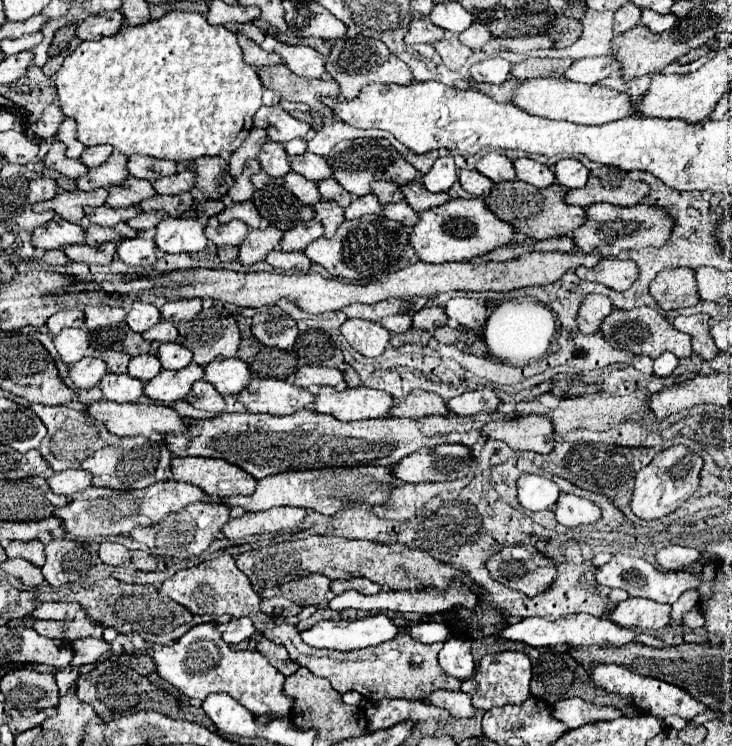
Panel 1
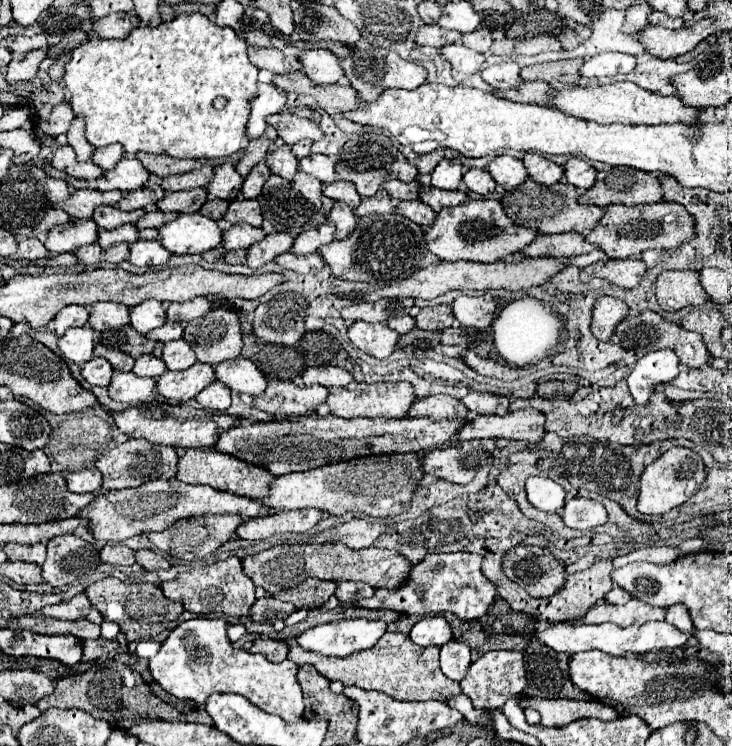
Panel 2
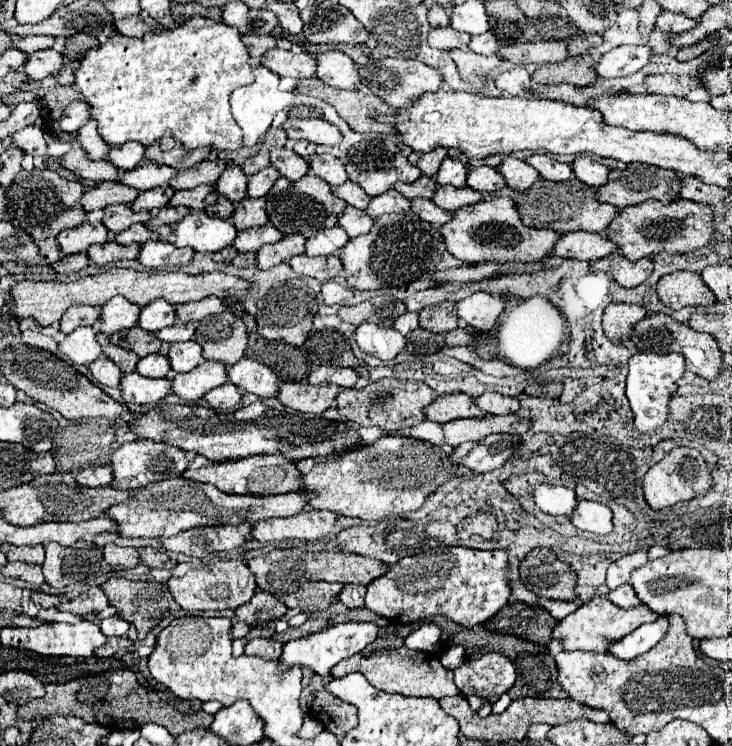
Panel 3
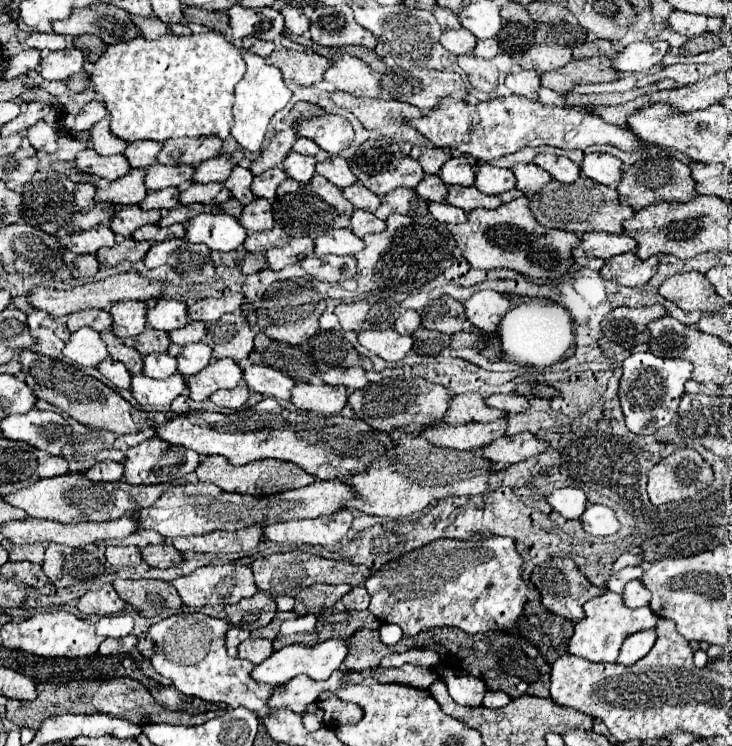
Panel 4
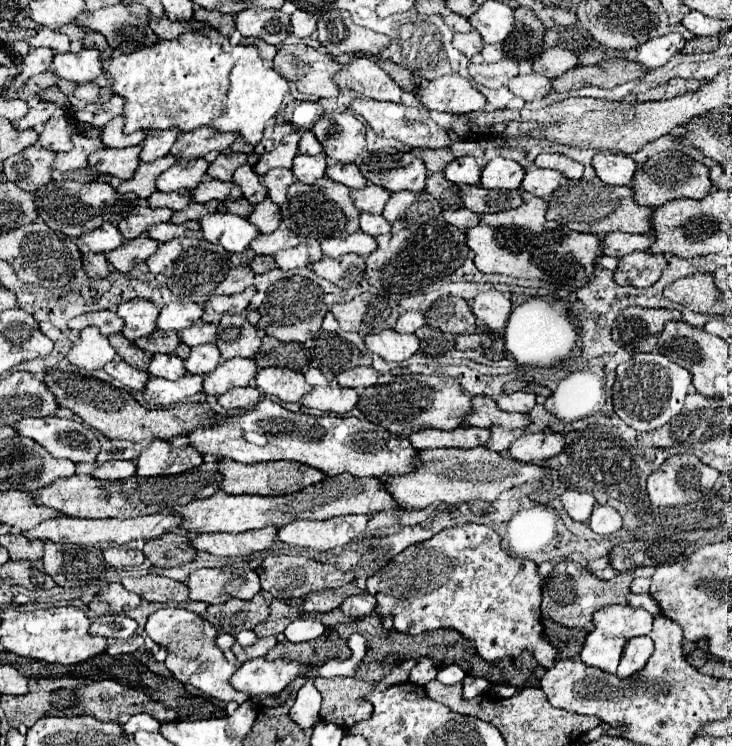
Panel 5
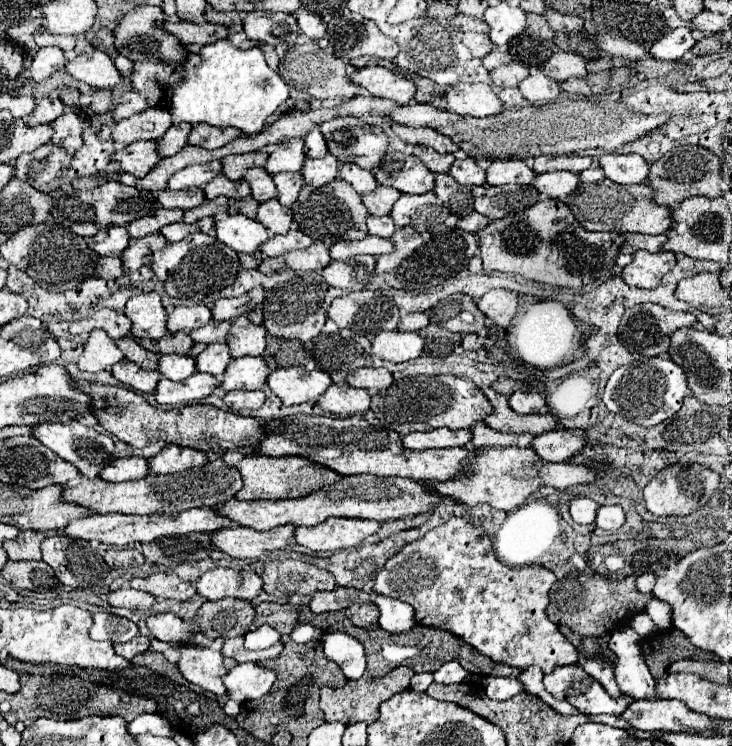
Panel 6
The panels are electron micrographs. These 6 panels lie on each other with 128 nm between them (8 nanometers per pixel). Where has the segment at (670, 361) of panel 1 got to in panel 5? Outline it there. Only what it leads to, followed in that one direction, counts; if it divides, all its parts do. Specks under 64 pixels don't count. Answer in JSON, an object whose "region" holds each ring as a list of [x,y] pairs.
{"region":[[[652,350],[650,354],[634,354],[616,370],[614,410],[630,428],[638,432],[656,430],[680,414],[684,398],[688,394],[690,380],[692,374],[686,368],[670,362],[658,350]]]}

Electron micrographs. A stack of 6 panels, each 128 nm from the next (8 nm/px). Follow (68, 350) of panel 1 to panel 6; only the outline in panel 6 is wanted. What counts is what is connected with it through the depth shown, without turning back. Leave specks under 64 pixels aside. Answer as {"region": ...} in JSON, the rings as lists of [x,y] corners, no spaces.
{"region":[[[92,330],[84,344],[84,352],[78,360],[78,368],[84,372],[102,372],[110,370],[112,364],[120,362],[122,358],[122,352],[114,344],[114,340],[108,338],[106,332]]]}

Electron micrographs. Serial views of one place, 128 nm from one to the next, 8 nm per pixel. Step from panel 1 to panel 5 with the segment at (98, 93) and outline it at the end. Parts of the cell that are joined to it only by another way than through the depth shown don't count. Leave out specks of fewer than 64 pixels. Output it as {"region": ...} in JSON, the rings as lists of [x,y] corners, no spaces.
{"region":[[[186,32],[178,40],[160,40],[154,46],[138,48],[132,54],[120,54],[116,58],[110,58],[110,62],[106,64],[112,94],[124,98],[124,134],[168,128],[176,128],[178,132],[190,132],[200,126],[210,126],[212,120],[220,116],[226,108],[230,70],[232,58],[222,52],[222,46],[216,44],[212,38],[196,32]]]}

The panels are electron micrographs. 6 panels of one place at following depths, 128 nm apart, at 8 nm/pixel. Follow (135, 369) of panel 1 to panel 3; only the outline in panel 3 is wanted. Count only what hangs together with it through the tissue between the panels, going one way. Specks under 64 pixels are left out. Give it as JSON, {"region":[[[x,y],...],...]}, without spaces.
{"region":[[[148,354],[146,358],[140,358],[136,372],[148,378],[172,378],[174,376],[174,370],[170,368],[168,358],[160,354]]]}

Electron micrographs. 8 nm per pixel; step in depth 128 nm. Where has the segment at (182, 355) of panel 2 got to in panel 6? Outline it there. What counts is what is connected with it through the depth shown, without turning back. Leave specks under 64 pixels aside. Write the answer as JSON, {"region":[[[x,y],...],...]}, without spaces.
{"region":[[[210,344],[196,356],[198,372],[208,372],[212,376],[222,376],[228,362],[230,362],[230,348],[228,344]]]}

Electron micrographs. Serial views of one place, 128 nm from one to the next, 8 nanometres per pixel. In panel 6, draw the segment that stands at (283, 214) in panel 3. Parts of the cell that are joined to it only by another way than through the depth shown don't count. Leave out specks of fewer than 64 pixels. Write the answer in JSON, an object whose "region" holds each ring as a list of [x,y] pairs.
{"region":[[[336,178],[332,182],[328,182],[322,188],[314,188],[314,186],[304,186],[300,190],[300,196],[296,200],[296,204],[290,206],[292,208],[292,220],[296,222],[296,226],[312,236],[312,240],[320,240],[324,244],[334,244],[338,240],[360,240],[364,238],[366,232],[366,208],[362,204],[360,194],[344,180]]]}

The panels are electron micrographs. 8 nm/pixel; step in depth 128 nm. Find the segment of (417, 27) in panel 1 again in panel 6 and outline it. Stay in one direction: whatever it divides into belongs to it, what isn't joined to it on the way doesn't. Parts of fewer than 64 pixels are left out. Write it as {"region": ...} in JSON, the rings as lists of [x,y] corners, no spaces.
{"region":[[[466,32],[462,44],[468,46],[472,56],[476,58],[484,58],[494,48],[494,44],[486,38],[486,34],[474,34],[474,32]]]}

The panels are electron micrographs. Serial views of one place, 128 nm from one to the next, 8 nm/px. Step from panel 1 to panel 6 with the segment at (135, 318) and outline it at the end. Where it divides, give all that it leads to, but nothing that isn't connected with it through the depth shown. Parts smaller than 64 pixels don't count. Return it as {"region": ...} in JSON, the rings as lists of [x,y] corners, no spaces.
{"region":[[[176,306],[172,314],[168,314],[166,328],[168,332],[190,332],[194,328],[200,328],[212,320],[212,314],[206,306]]]}

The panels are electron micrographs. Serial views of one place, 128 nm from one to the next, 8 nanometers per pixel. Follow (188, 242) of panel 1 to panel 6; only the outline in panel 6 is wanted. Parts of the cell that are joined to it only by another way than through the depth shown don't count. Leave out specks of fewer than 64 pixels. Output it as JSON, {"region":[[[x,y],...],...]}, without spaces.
{"region":[[[228,214],[214,222],[216,238],[236,252],[254,254],[260,244],[268,240],[268,230],[258,220],[250,220],[242,214]]]}

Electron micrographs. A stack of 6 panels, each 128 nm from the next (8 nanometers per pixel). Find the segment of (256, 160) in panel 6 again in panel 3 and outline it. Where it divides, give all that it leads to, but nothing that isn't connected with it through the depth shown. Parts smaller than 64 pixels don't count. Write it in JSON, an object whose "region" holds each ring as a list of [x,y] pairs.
{"region":[[[204,160],[200,164],[196,164],[194,168],[190,170],[184,170],[184,172],[178,172],[178,176],[174,176],[168,184],[174,188],[174,190],[190,190],[190,188],[196,188],[200,184],[210,184],[214,186],[218,176],[224,172],[226,168],[226,162],[224,160]]]}

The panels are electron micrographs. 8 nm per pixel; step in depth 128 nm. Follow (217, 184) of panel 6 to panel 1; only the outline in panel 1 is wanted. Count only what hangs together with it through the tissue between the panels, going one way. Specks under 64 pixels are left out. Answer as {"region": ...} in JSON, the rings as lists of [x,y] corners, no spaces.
{"region":[[[184,192],[184,194],[174,194],[174,196],[152,196],[148,200],[142,200],[138,204],[140,210],[144,212],[154,212],[154,210],[164,210],[168,216],[172,218],[180,218],[190,206],[194,204],[194,198],[190,192]]]}

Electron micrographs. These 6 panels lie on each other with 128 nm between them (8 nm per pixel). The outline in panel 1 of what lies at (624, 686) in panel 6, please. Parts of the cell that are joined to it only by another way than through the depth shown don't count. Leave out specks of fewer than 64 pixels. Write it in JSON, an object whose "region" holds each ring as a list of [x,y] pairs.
{"region":[[[572,614],[566,618],[560,618],[558,622],[548,622],[544,618],[524,618],[520,622],[508,624],[502,632],[502,638],[506,640],[516,640],[516,642],[524,642],[528,646],[556,646],[556,648],[566,648],[566,646],[624,646],[628,642],[636,642],[636,632],[628,630],[628,628],[620,628],[618,624],[610,622],[608,618],[594,618],[590,614]]]}

